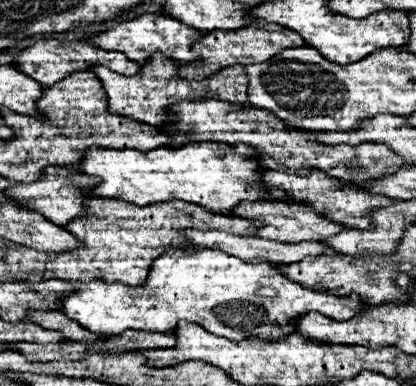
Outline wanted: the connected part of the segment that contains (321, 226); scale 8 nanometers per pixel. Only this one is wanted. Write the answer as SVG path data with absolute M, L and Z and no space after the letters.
M254 201L254 203L240 203L234 209L236 217L244 219L254 219L260 221L264 227L256 231L258 237L264 239L274 239L282 243L302 243L302 241L324 241L326 237L338 235L338 231L344 229L344 225L338 225L336 221L330 221L328 217L322 217L320 213L314 213L308 205L294 205L292 201Z

